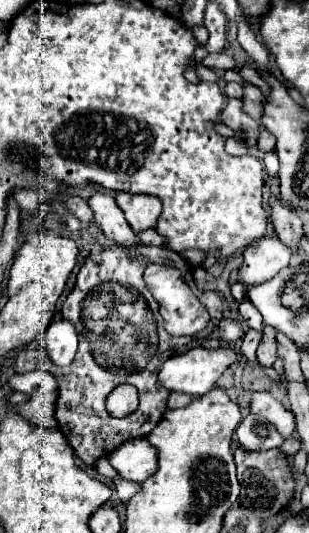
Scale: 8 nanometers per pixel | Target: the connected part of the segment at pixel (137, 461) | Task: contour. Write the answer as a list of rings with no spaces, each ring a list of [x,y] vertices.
[[[140,437],[126,441],[126,445],[120,445],[110,455],[110,463],[122,479],[142,483],[158,469],[158,453],[146,437]]]

